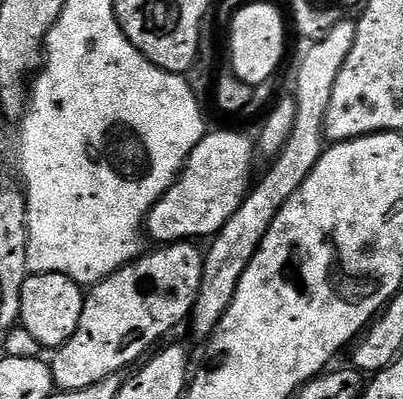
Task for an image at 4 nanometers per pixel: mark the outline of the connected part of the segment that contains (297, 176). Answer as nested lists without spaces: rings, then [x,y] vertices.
[[[347,18],[336,22],[332,30],[324,33],[319,40],[309,45],[310,49],[298,60],[298,69],[294,72],[294,125],[285,146],[277,156],[273,157],[270,169],[262,176],[262,181],[255,183],[246,193],[244,202],[224,222],[224,226],[209,241],[210,249],[205,249],[202,258],[202,277],[200,290],[196,294],[194,308],[188,317],[190,332],[201,342],[209,341],[211,334],[220,326],[220,318],[232,306],[232,298],[236,298],[236,286],[240,286],[240,278],[244,278],[244,270],[248,270],[248,262],[260,250],[266,237],[266,231],[272,226],[276,214],[300,190],[300,186],[312,174],[318,159],[324,151],[324,127],[328,102],[332,100],[332,86],[348,58],[352,54],[352,42],[356,42],[357,23]]]

